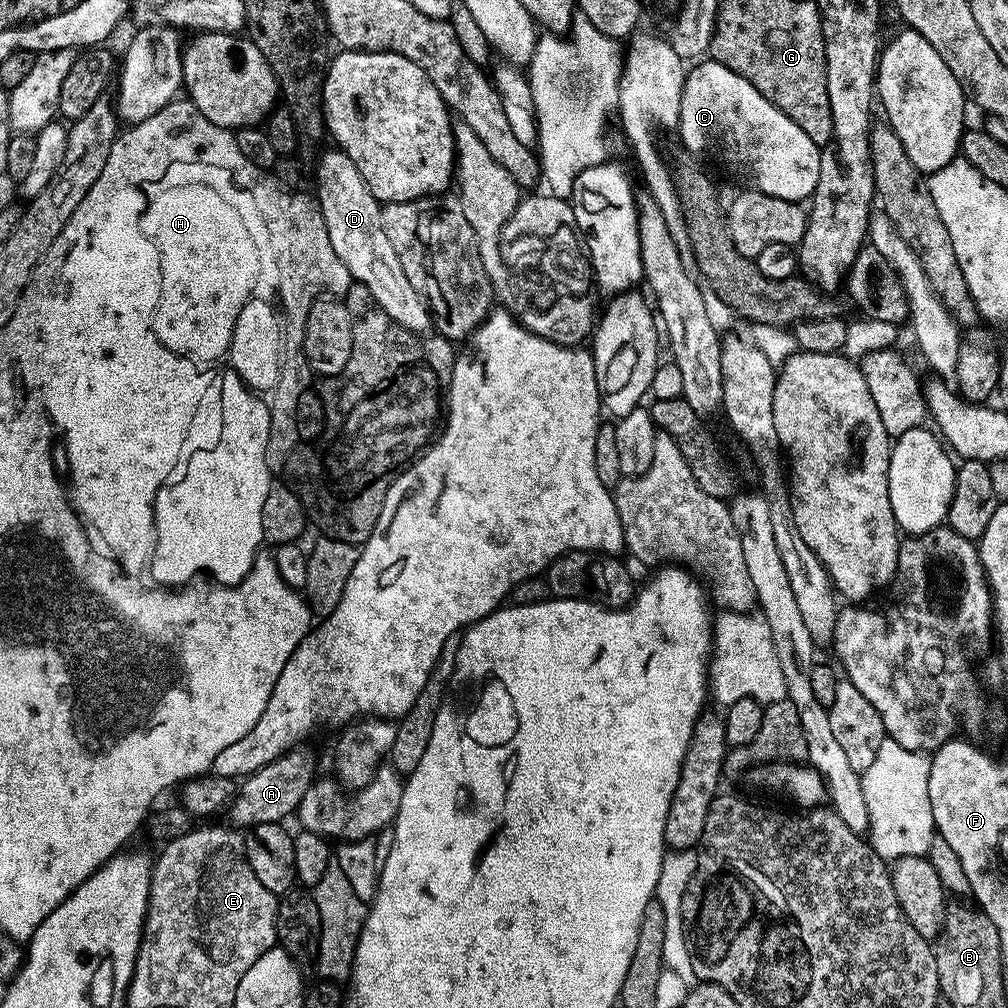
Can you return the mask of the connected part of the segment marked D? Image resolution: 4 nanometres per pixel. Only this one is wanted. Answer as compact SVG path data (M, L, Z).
M339 150L331 151L321 151L315 161L314 196L322 210L326 234L330 234L330 246L334 246L334 254L342 258L342 266L346 266L353 281L366 286L366 290L374 294L378 306L382 306L382 310L386 310L394 322L406 330L424 334L427 328L433 327L434 317L427 300L418 290L414 290L414 286L410 286L410 278L406 278L402 262L398 262L398 254L394 254L394 246L390 246L390 238L386 238L380 201L374 198L374 194L370 194L362 174L358 174L348 155Z

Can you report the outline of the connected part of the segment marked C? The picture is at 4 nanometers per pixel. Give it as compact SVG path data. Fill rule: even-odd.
M711 58L701 59L687 69L682 90L682 110L680 111L680 126L678 135L685 149L693 154L709 152L712 156L721 156L728 163L732 172L745 176L751 187L762 194L770 194L774 198L804 202L809 199L818 186L818 166L820 165L821 149L774 102L767 100L742 74L734 74L722 62Z

